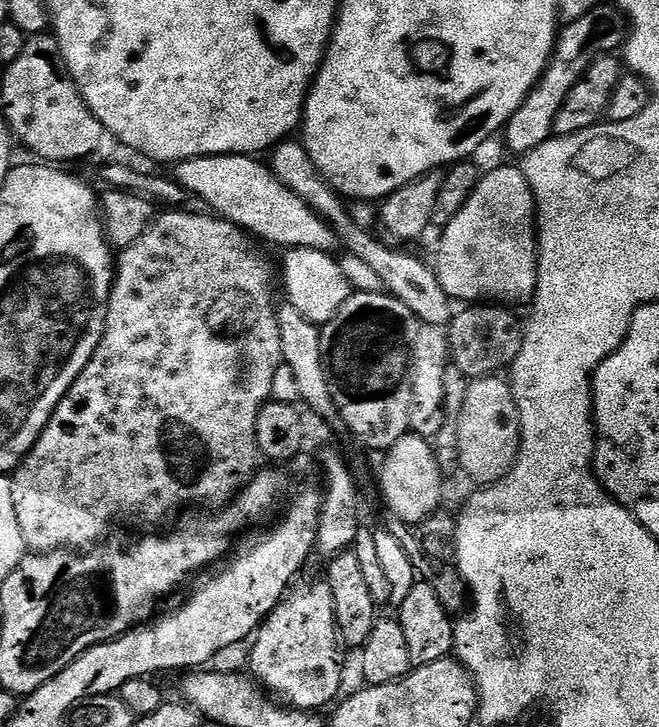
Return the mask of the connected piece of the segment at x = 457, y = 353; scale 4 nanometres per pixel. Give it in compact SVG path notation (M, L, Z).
M468 306L465 308L468 308L465 312L457 311L453 315L452 323L446 329L451 363L458 370L462 370L464 376L472 380L482 380L485 376L495 376L503 373L503 368L504 371L511 369L513 362L516 361L522 350L522 342L524 341L522 320L519 320L512 313L515 311L504 306Z

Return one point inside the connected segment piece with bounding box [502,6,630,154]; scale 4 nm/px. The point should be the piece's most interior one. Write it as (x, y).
(605, 30)

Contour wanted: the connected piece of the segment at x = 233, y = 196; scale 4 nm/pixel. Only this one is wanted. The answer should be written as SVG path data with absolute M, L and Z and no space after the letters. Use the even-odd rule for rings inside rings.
M199 156L175 165L174 179L189 197L197 196L208 207L205 209L211 210L219 219L228 220L243 228L257 241L265 240L268 244L277 244L280 250L309 248L329 254L335 253L335 248L339 249L341 243L334 229L310 205L302 202L298 194L294 194L294 190L278 182L271 167L260 160L263 159L256 156Z

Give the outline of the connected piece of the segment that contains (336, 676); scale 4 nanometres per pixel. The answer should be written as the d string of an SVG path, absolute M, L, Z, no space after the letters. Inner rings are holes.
M327 582L298 588L285 595L280 605L265 618L255 633L251 641L252 653L248 656L247 671L285 705L305 710L324 710L320 708L326 707L328 703L331 705L341 695L340 687L344 684L344 664L340 661L342 641L336 628L334 598Z

